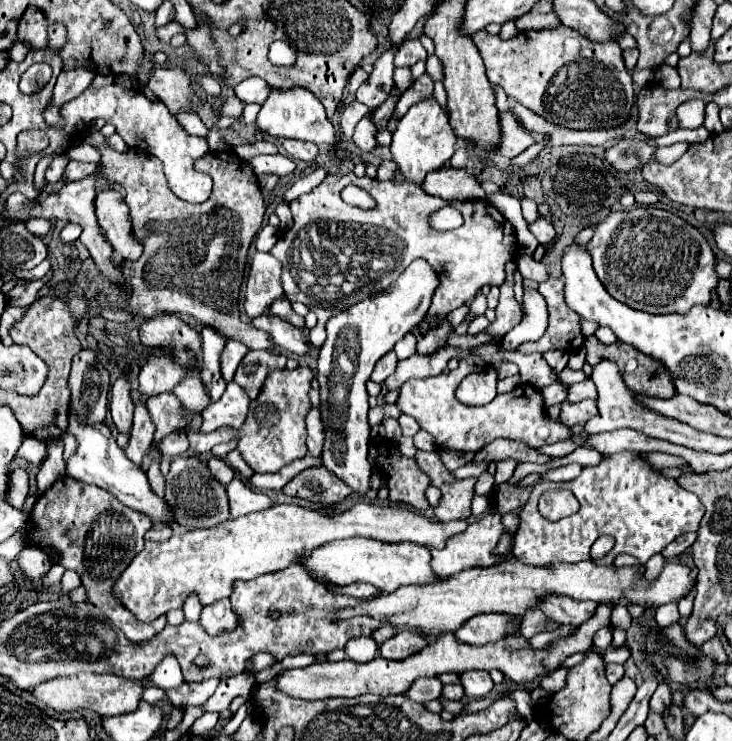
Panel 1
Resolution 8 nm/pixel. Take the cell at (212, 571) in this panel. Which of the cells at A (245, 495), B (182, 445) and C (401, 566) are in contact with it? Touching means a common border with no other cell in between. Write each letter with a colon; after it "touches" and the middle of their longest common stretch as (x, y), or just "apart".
A: touches (253, 512)
B: apart
C: touches (365, 537)

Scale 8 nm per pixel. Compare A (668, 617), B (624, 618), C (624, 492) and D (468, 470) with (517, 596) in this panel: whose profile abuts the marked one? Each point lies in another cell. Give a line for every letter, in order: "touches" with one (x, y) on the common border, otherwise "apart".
A: touches (666, 603)
B: touches (621, 605)
C: touches (552, 563)
D: apart

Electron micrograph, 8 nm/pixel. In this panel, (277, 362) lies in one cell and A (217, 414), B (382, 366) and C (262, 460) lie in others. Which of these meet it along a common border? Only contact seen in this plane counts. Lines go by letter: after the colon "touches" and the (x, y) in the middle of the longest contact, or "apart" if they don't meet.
A: touches (242, 388)
B: apart
C: touches (265, 378)

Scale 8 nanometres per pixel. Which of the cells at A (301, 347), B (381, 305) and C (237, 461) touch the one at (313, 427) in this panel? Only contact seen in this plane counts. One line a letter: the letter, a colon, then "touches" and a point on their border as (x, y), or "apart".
A: apart
B: touches (324, 430)
C: apart

